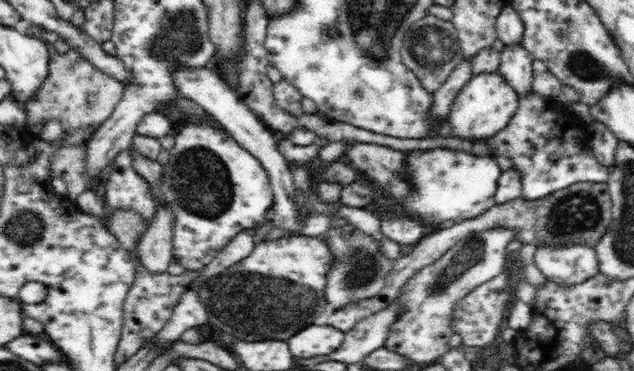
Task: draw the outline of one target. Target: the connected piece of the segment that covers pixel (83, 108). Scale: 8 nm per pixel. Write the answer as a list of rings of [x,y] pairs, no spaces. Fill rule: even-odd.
[[[45,42],[45,45],[50,52],[49,75],[45,77],[38,95],[25,104],[27,119],[24,129],[30,131],[31,125],[57,119],[64,131],[61,136],[63,146],[86,145],[97,127],[111,117],[124,95],[125,85],[114,77],[99,72],[79,52],[70,48],[67,53],[60,55],[53,43]]]

